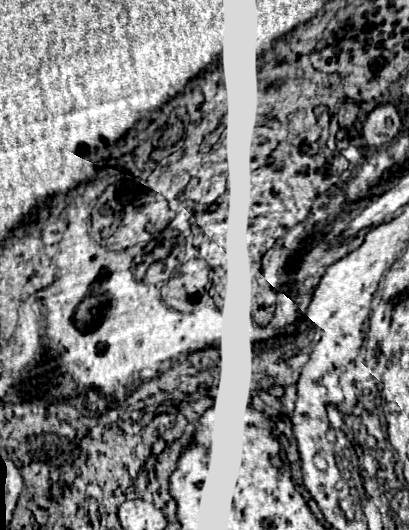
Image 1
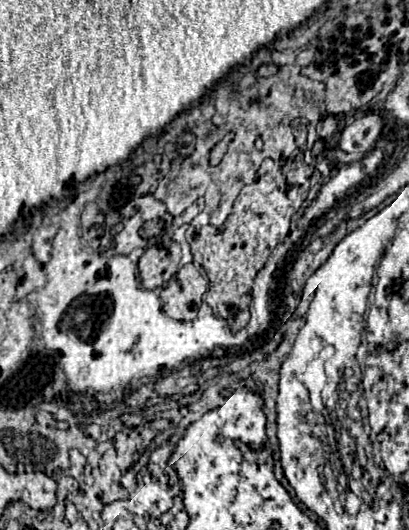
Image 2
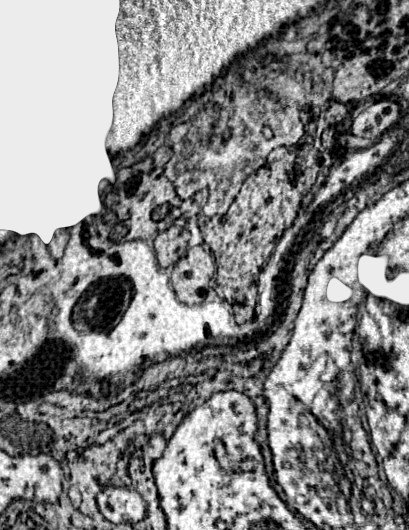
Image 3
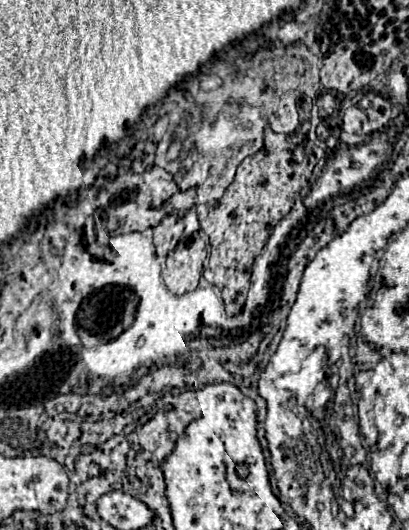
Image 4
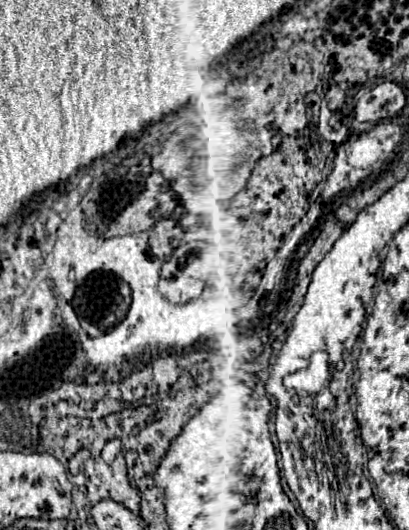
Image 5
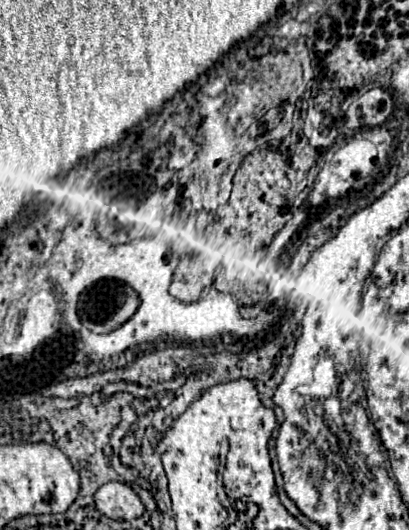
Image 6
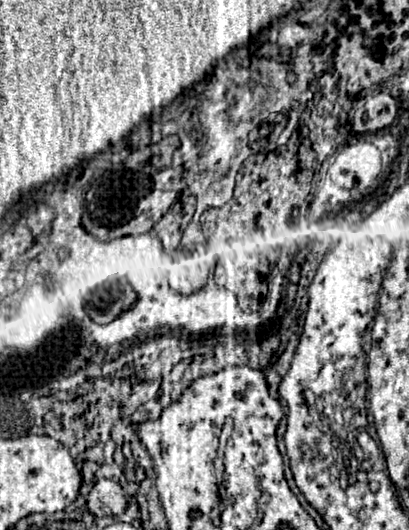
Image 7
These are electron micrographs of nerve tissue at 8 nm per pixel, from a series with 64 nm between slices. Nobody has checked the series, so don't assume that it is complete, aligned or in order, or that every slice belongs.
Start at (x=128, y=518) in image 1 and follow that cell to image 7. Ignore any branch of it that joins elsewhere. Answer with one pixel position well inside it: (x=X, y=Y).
(x=107, y=498)

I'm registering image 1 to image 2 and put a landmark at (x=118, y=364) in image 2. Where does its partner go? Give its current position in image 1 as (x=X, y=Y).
(x=120, y=356)

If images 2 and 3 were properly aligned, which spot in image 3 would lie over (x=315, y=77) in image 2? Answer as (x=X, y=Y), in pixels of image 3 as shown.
(x=325, y=69)

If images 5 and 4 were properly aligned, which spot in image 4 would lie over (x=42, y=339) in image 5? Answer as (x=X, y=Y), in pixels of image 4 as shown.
(x=42, y=354)

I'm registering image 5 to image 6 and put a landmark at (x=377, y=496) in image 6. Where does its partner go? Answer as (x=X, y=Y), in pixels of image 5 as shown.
(x=355, y=492)

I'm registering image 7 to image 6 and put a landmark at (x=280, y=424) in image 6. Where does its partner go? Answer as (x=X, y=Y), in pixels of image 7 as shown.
(x=284, y=414)

